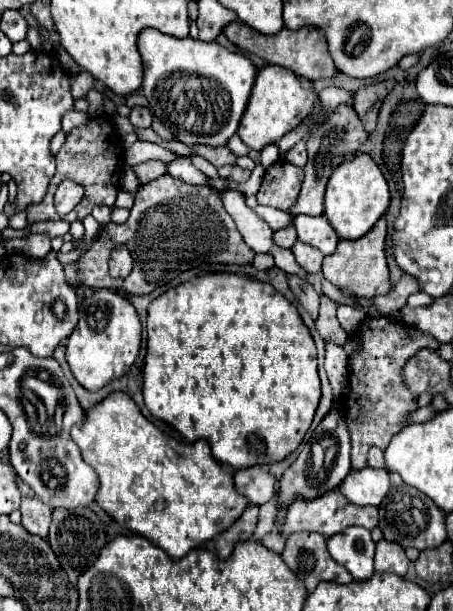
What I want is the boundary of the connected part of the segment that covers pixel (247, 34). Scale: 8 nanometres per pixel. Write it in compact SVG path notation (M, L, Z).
M235 21L235 23L229 23L223 33L239 49L255 53L271 65L281 65L281 67L293 71L301 79L315 81L315 79L323 79L323 77L333 77L335 71L337 71L337 67L335 67L335 63L333 63L333 59L327 51L327 41L323 37L323 31L317 29L317 27L303 27L299 31L291 31L291 29L283 27L275 35L263 35L263 33L251 29L249 25L245 25L241 21Z

